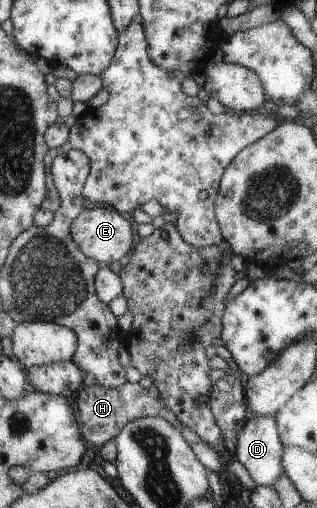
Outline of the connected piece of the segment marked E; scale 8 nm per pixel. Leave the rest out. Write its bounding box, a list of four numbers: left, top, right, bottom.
[72,205,133,265]

